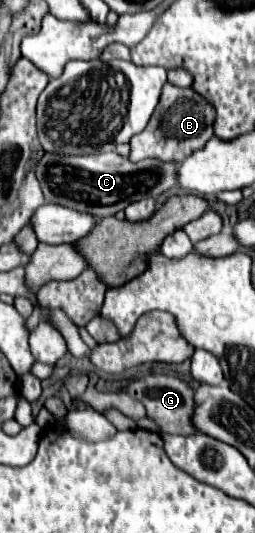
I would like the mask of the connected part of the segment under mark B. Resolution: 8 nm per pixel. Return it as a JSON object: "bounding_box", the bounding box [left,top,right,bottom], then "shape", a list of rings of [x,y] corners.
{"bounding_box":[128,83,214,163],"shape":[[[166,83],[162,89],[160,103],[156,105],[156,111],[148,121],[146,129],[130,139],[128,159],[132,163],[138,163],[142,159],[180,163],[194,149],[204,147],[208,139],[212,139],[212,135],[214,135],[214,105],[210,105],[206,97],[196,93],[192,87],[178,87],[178,85]]]}

